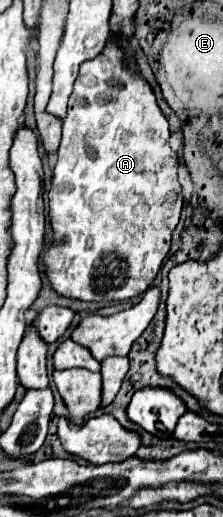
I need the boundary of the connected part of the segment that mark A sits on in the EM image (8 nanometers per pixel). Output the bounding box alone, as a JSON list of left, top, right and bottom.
[43,35,183,301]

